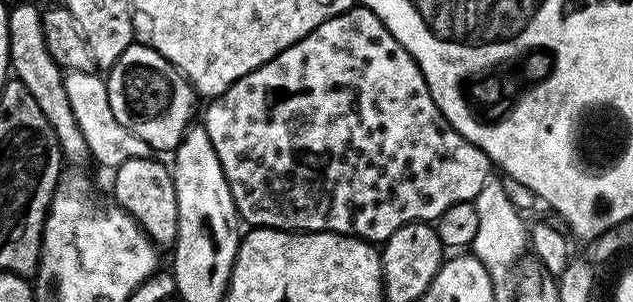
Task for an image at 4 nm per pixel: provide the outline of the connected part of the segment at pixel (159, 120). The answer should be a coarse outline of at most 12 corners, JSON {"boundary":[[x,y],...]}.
{"boundary":[[132,44],[105,81],[113,116],[174,152],[197,95],[152,46]]}

